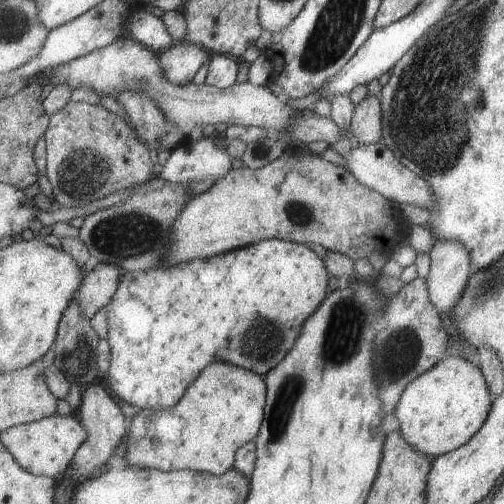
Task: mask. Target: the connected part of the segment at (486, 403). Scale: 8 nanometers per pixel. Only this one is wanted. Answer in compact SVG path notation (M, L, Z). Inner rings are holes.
M448 353L445 359L438 361L430 370L423 372L408 383L402 391L394 413L400 422L399 431L406 442L416 452L429 456L433 460L468 442L484 424L492 403L493 400L480 367L476 367L464 358L457 355L454 357L452 353Z

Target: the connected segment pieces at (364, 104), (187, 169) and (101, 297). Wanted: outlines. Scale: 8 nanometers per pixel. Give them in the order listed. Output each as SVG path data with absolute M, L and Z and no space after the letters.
M368 95L356 106L351 120L351 134L360 145L382 141L383 112L380 99Z
M216 138L199 142L187 141L171 150L170 159L158 177L181 185L192 181L219 181L232 169L232 158L227 150L216 146Z
M98 263L90 272L86 272L81 286L81 303L86 318L91 319L112 300L119 285L121 270L115 264Z

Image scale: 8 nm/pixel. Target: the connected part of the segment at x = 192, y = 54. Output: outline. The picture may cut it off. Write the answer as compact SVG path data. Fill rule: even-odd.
M186 40L176 41L158 55L164 76L179 85L192 82L198 69L212 58L211 52Z

